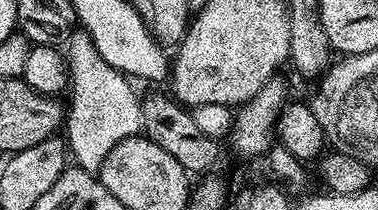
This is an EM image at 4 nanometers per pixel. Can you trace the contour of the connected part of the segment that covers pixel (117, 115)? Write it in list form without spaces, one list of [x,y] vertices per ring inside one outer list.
[[[71,33],[64,56],[69,68],[70,93],[70,105],[68,101],[68,112],[64,117],[64,137],[73,160],[75,157],[78,160],[75,162],[87,171],[98,171],[116,143],[143,132],[140,97],[130,86],[133,85],[131,78],[112,67],[112,63],[107,63],[100,51],[96,51],[96,43],[92,43],[89,33]]]

